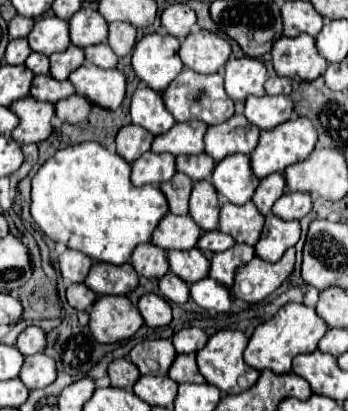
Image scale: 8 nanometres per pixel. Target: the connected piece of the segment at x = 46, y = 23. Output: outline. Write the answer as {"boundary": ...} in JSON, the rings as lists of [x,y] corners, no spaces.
{"boundary":[[[43,16],[35,20],[35,28],[27,36],[33,52],[51,56],[55,52],[65,52],[69,48],[69,24],[55,16]]]}

